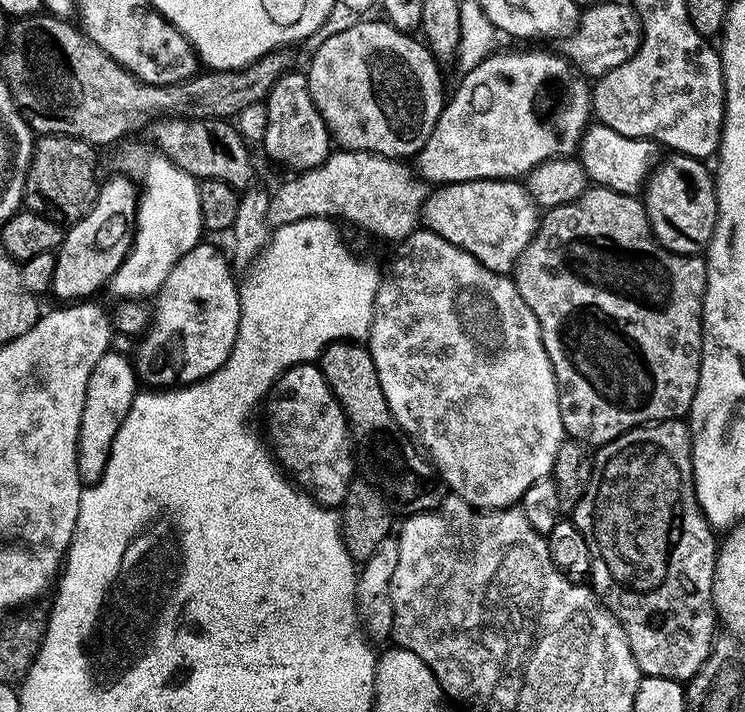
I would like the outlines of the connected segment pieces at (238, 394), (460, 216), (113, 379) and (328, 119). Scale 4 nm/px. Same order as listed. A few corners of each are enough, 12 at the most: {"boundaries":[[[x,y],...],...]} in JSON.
{"boundaries":[[[324,218],[271,233],[216,372],[261,400],[372,326],[381,273]],[[512,178],[429,191],[422,220],[508,274],[538,204]],[[133,361],[94,362],[78,438],[84,482],[100,479],[134,402]],[[384,18],[328,36],[308,89],[341,149],[412,158],[446,103]]]}

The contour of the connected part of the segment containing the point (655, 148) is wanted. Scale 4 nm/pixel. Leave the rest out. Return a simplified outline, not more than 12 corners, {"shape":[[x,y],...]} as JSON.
{"shape":[[600,124],[578,161],[597,187],[635,195],[662,150]]}

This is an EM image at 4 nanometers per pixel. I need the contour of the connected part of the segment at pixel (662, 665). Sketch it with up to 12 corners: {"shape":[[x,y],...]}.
{"shape":[[692,430],[621,434],[676,444],[670,576],[630,590],[585,540],[590,587],[641,673],[695,682],[718,635],[718,540],[696,501]]}

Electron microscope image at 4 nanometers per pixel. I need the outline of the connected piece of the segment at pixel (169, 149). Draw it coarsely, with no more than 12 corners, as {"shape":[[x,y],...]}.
{"shape":[[153,119],[160,155],[197,181],[253,183],[235,123]]}

